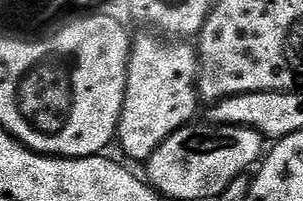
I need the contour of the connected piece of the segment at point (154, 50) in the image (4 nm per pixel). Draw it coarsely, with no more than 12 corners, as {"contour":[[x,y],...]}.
{"contour":[[133,41],[117,147],[144,162],[195,119],[198,54]]}

